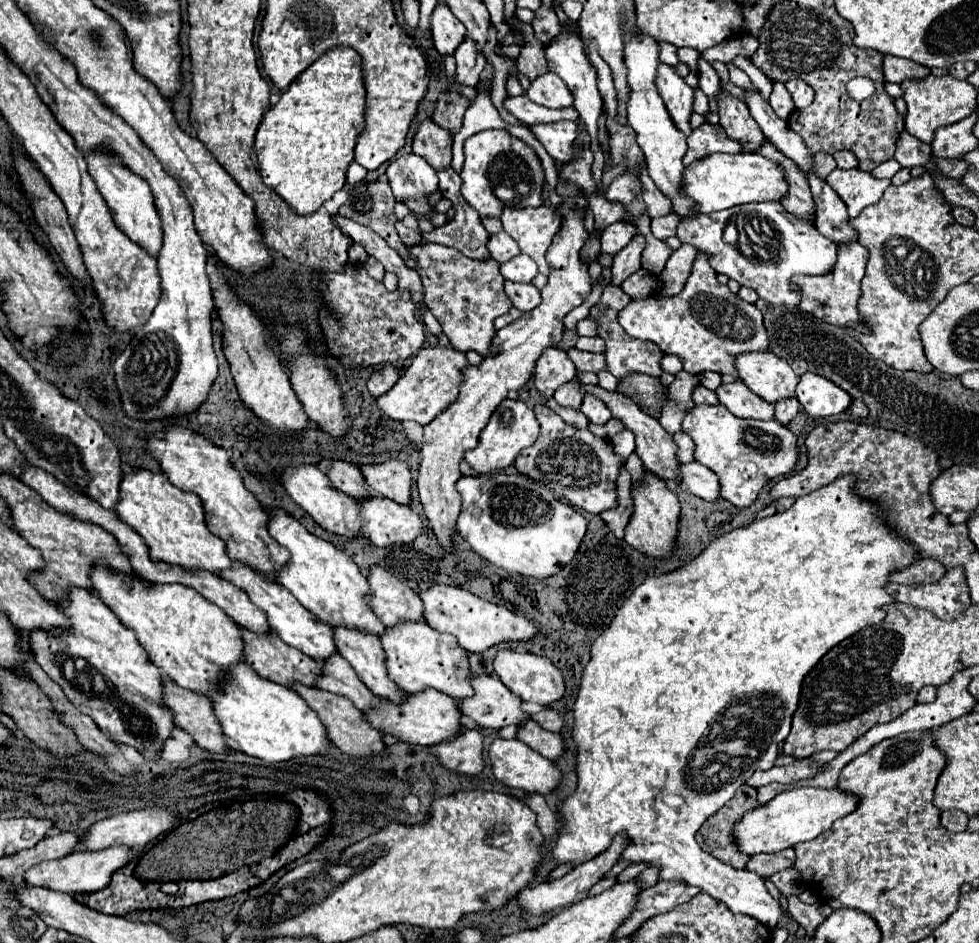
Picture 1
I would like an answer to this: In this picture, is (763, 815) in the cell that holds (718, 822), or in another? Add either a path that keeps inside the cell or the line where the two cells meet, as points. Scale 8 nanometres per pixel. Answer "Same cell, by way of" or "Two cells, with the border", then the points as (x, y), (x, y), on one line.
Two cells, with the border (750, 856), (738, 852), (737, 846), (733, 841), (732, 830), (733, 825), (749, 809), (758, 807), (760, 804)

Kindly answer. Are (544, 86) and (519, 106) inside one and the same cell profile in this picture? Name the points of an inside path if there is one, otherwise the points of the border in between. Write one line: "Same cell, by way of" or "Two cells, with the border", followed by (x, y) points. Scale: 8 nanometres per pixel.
Two cells, with the border (526, 94), (527, 97), (530, 97), (535, 103), (543, 105), (543, 107), (550, 107), (551, 109), (566, 109), (573, 106)

